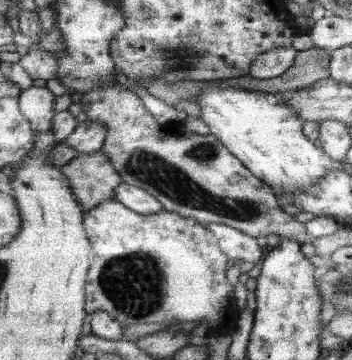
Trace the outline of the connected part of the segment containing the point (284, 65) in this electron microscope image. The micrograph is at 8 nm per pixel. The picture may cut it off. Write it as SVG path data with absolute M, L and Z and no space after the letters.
M280 47L262 53L250 67L250 75L257 79L279 77L295 63L299 51L291 47Z

